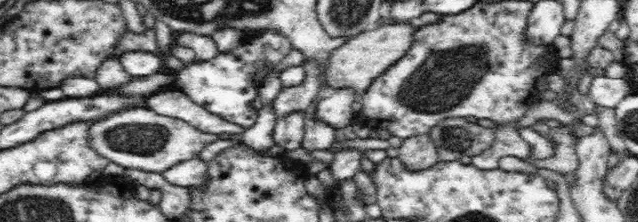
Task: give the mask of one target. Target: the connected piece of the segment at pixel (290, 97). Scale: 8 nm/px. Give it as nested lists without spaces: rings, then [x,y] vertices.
[[[314,62],[302,64],[306,70],[306,79],[300,87],[286,87],[274,98],[273,106],[277,117],[288,115],[292,111],[302,111],[310,105],[310,101],[319,95],[320,78],[318,66]]]

